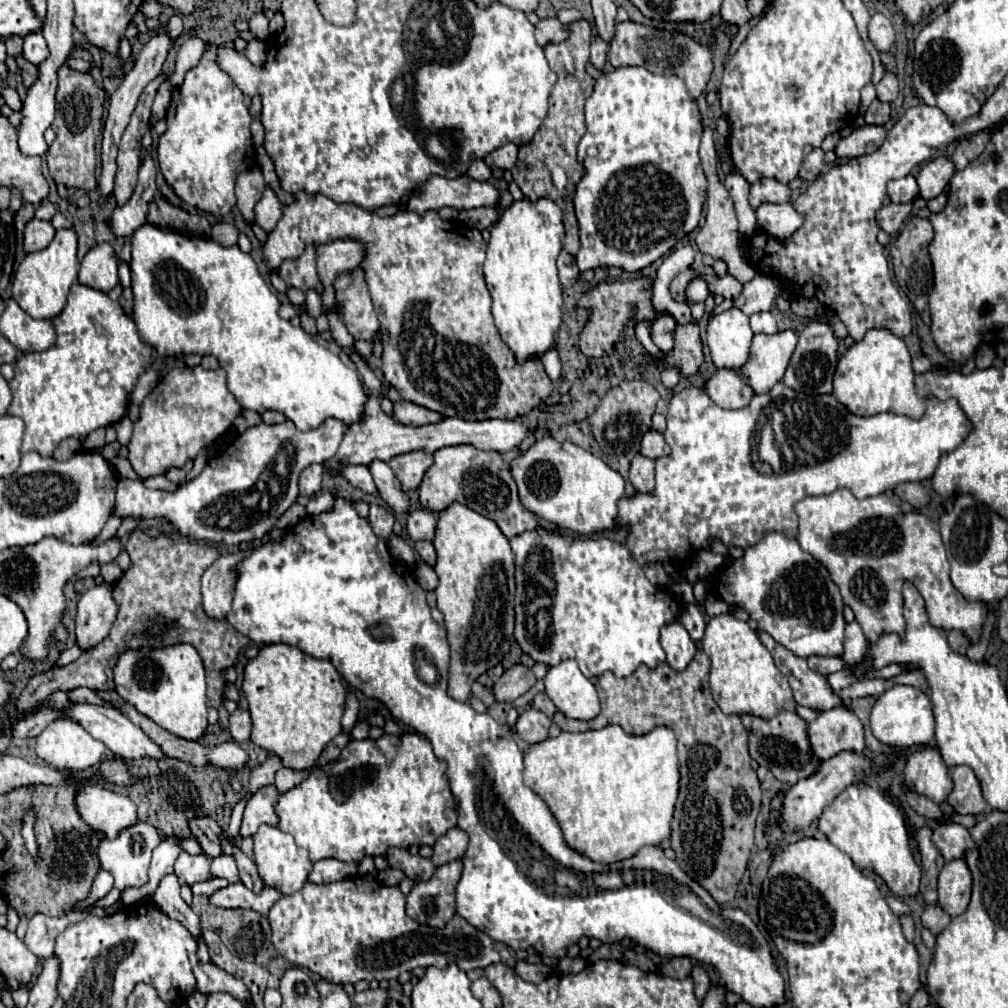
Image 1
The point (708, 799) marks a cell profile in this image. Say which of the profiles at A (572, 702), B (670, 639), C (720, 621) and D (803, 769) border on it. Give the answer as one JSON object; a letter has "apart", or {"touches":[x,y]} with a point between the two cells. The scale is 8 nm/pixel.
{"A":{"touches":[584,720]},"B":{"touches":[684,668]},"C":{"touches":[710,688]},"D":{"touches":[747,740]}}

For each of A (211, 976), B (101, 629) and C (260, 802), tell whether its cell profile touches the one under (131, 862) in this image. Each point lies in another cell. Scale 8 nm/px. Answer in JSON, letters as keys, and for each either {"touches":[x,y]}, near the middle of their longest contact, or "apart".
{"A":"apart","B":"apart","C":"apart"}

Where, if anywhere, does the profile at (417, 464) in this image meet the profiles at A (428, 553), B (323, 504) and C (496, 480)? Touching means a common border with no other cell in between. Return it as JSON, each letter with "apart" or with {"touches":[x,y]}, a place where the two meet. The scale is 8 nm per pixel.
{"A":"apart","B":"apart","C":{"touches":[425,471]}}

